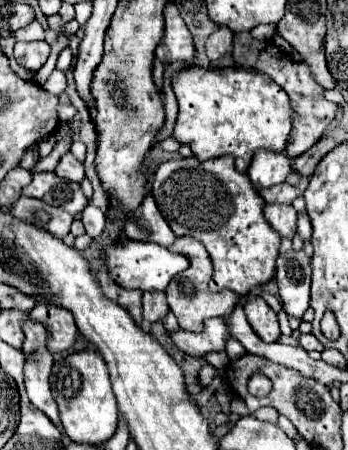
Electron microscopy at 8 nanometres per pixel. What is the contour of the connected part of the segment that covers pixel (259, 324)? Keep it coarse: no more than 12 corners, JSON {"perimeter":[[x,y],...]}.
{"perimeter":[[262,300],[246,304],[250,326],[264,342],[280,338],[278,314]]}

